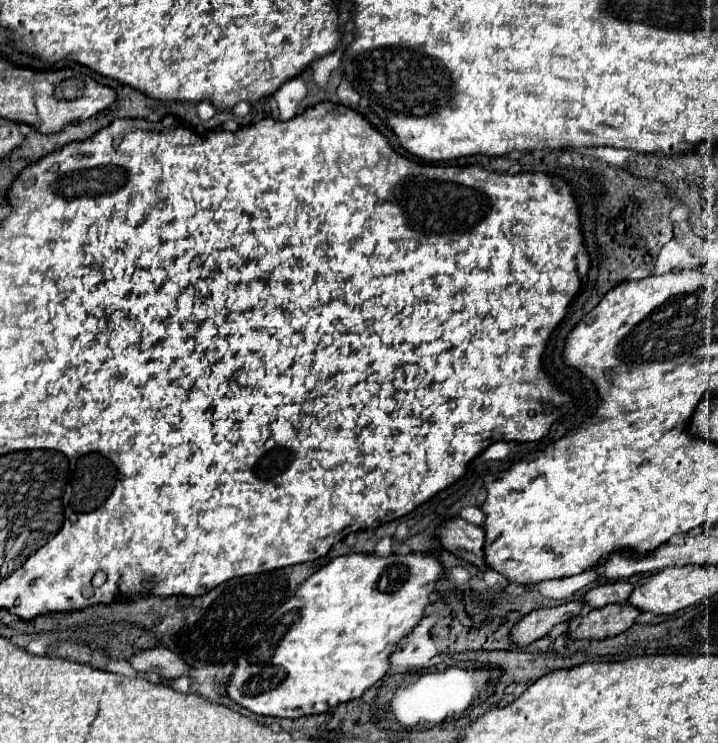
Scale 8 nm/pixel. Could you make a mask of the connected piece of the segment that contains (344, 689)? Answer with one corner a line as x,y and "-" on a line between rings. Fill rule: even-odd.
349,553
333,559
303,581
295,595
253,633
249,651
237,657
235,673
227,683
229,699
255,715
299,719
361,697
387,673
389,655
423,619
423,609
429,605
429,595
441,571
441,563
431,555
377,557

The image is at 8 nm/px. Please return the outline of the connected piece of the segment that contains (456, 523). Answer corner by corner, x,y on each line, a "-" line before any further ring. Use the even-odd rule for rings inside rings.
453,517
443,521
437,527
435,537
441,541
441,547
453,553
455,557
469,561
481,571
487,571
487,565
483,559
485,531
479,525
473,525
461,517

